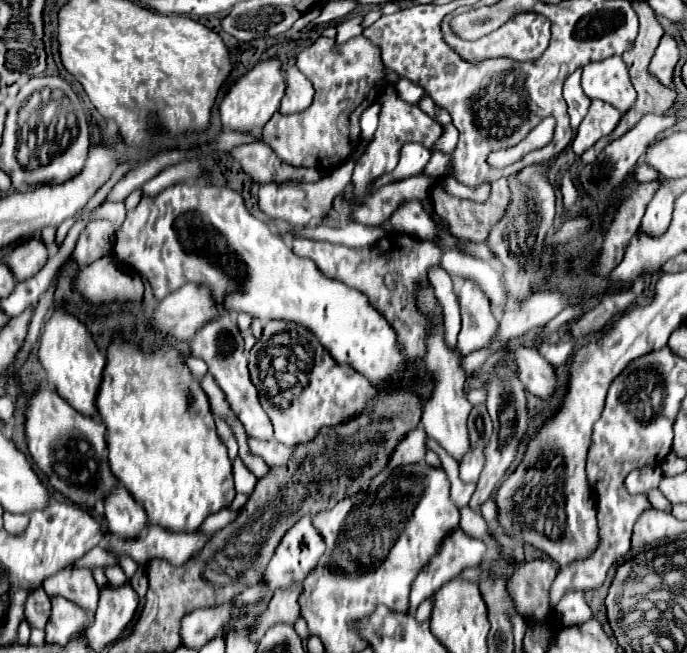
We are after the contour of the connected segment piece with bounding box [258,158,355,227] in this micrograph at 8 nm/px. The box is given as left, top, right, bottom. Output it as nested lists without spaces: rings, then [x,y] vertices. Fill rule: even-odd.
[[[352,158],[347,159],[344,163],[334,168],[334,171],[318,181],[318,183],[298,183],[298,181],[286,181],[286,183],[268,183],[262,185],[258,191],[258,205],[268,217],[272,219],[282,219],[294,227],[304,227],[312,219],[324,219],[332,213],[332,201],[336,199],[338,193],[351,182],[351,177],[355,167]]]

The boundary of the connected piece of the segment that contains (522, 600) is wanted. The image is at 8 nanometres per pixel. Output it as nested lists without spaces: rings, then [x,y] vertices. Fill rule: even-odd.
[[[548,559],[526,561],[516,569],[514,577],[510,577],[510,597],[518,605],[518,615],[526,621],[546,621],[544,599],[548,599],[556,575],[558,569]]]

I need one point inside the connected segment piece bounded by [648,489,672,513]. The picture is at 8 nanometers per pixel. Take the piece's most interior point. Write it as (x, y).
(655, 497)

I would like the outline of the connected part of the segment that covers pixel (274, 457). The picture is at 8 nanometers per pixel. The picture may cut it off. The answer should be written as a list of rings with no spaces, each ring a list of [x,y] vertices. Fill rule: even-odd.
[[[250,439],[250,449],[252,453],[264,457],[264,461],[272,467],[272,465],[282,465],[284,461],[288,461],[288,457],[292,455],[294,449],[290,447],[284,447],[284,445],[278,445],[278,441],[258,441],[258,439]]]

